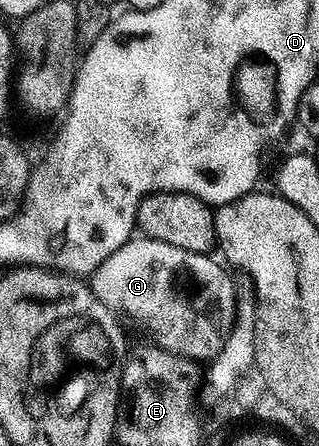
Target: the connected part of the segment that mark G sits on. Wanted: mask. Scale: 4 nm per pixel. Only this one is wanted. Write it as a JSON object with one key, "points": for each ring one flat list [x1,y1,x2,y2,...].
{"points":[[132,238,128,240,125,246,121,246,121,250,113,250,113,254,109,254,109,258,105,258,105,262,101,262,101,266,97,266,97,270,92,272,89,277,89,287,91,293,95,295,106,308,111,309,111,311,116,314,122,314,122,312,124,312,137,327,144,328,144,330,155,339,152,341,154,341,158,347,163,348,166,352,183,356,186,360,209,362,214,356,221,354,221,346,225,346,225,338,229,334,229,330,235,321,235,280,232,279,232,277,227,277,228,269,224,267,218,259,215,261,213,257,214,255,205,252,181,250,181,246,169,246,169,242,157,242,156,240,146,238,140,238,140,240,138,240,138,238]]}

